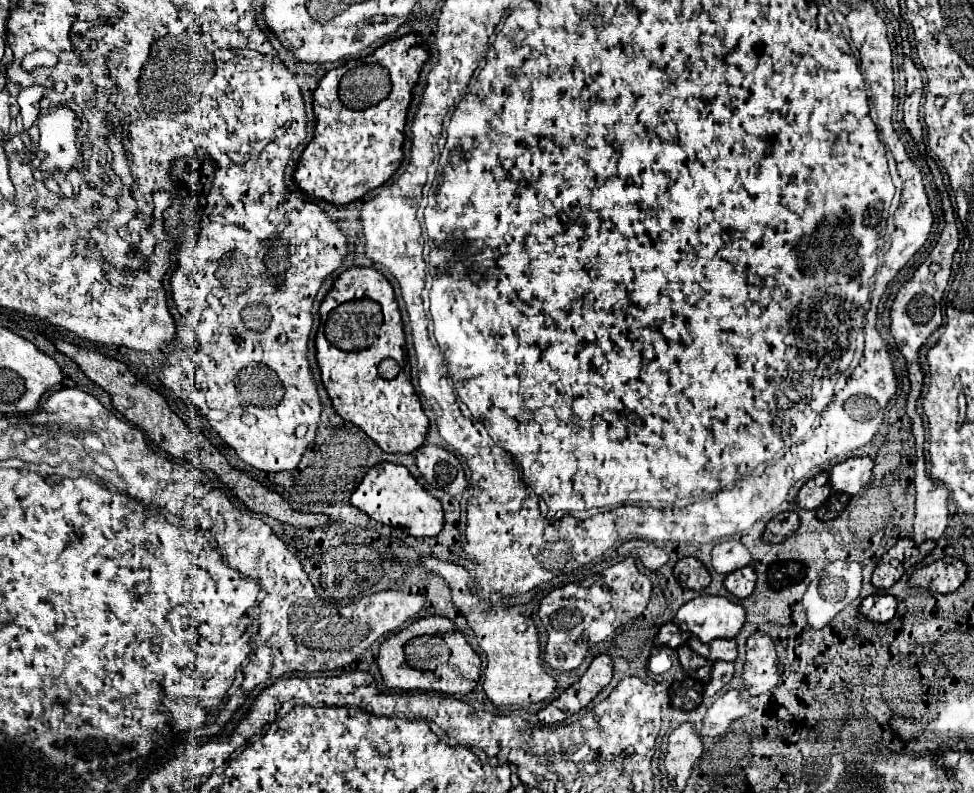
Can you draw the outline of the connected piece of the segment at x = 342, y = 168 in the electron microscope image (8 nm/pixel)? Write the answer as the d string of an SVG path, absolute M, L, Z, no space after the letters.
M406 34L386 42L382 50L390 50L390 62L384 64L376 60L376 54L370 56L370 62L378 62L378 66L390 74L390 94L386 94L386 102L378 102L378 106L370 106L370 110L346 110L346 106L338 102L338 78L346 74L346 64L330 70L320 80L314 92L314 114L318 120L314 140L306 146L294 172L294 180L302 192L344 206L382 186L398 170L404 158L404 126L412 88L418 82L422 66L430 58L430 48L418 34Z

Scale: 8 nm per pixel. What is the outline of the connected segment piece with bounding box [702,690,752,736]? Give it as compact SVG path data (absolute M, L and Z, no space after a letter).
M728 690L720 696L710 708L704 718L702 734L704 736L720 736L728 730L734 720L740 720L752 712L752 704L742 700L740 690Z

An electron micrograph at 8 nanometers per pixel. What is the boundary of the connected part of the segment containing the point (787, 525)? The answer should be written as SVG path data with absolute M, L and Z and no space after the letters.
M780 512L772 518L772 522L768 522L766 530L764 530L764 542L784 542L788 536L792 536L798 530L800 518L796 512Z

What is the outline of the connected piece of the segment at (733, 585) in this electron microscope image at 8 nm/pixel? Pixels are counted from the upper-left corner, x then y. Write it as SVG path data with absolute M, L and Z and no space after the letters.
M744 566L742 570L736 570L726 576L724 588L734 594L736 598L746 598L752 594L756 586L756 570L752 566Z

